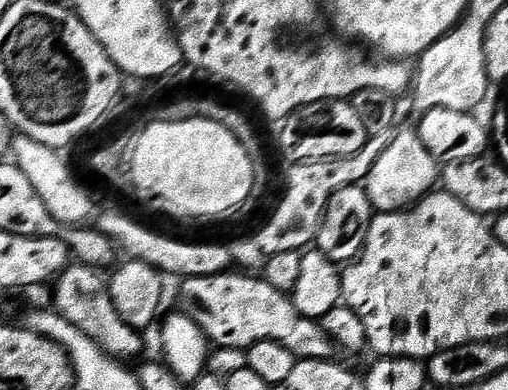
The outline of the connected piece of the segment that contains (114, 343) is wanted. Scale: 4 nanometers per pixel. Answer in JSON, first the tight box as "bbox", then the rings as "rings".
{"bbox":[53,266,144,361],"rings":[[[68,266],[53,283],[54,310],[58,311],[61,317],[65,317],[65,321],[73,321],[73,325],[77,325],[77,329],[81,329],[81,333],[93,340],[106,355],[128,361],[127,359],[142,353],[144,336],[125,325],[125,321],[121,321],[117,309],[113,309],[113,297],[109,297],[108,280],[99,275],[102,274],[93,267]]]}

